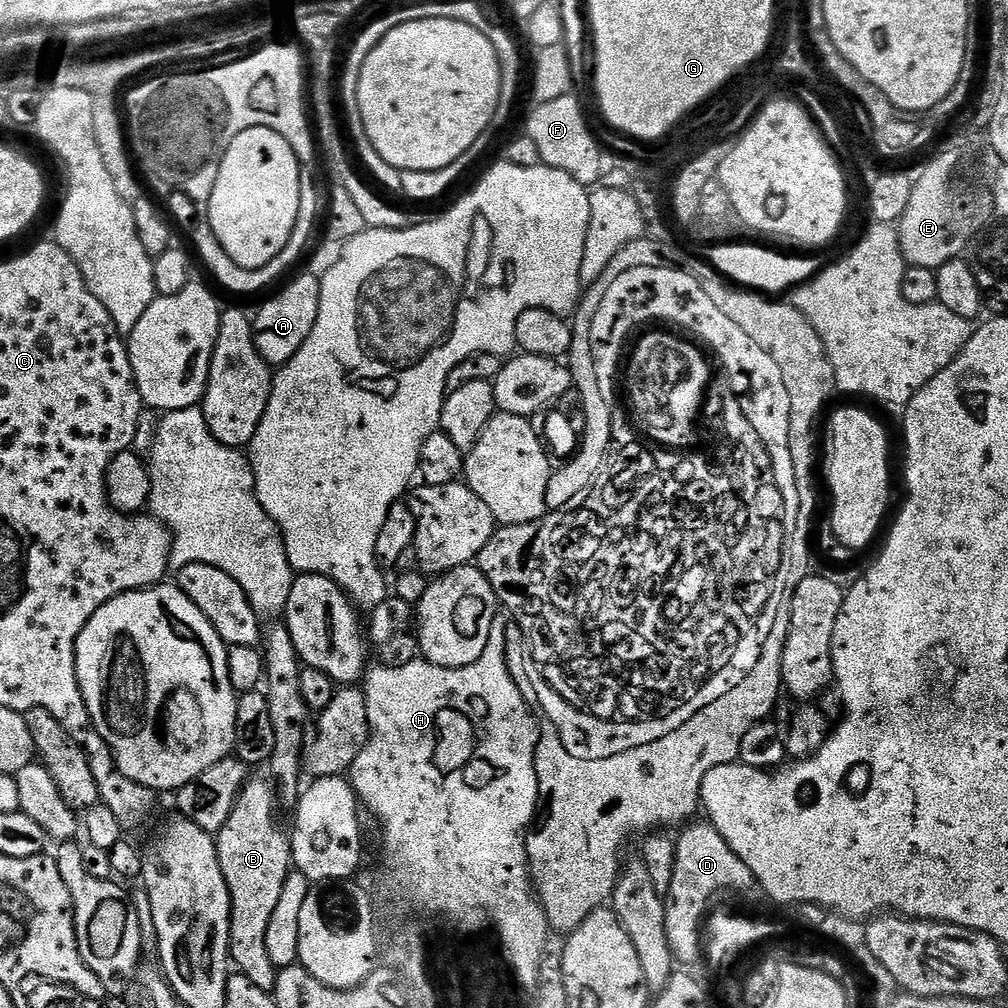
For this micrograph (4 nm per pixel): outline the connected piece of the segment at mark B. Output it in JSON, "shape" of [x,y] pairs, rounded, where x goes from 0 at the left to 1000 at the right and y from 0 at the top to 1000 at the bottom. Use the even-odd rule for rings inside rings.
{"shape":[[[247,772],[242,776],[242,782],[236,788],[232,796],[232,804],[228,812],[224,812],[224,819],[213,826],[214,842],[216,843],[216,855],[220,859],[220,871],[224,871],[224,879],[228,883],[228,899],[230,910],[228,911],[228,935],[226,943],[231,957],[236,959],[237,967],[248,970],[252,978],[260,978],[260,982],[273,985],[275,961],[272,954],[268,954],[268,945],[264,943],[264,922],[268,920],[268,911],[272,908],[272,902],[276,899],[276,890],[280,887],[280,879],[284,879],[284,871],[291,864],[290,835],[285,824],[278,822],[274,814],[276,805],[276,786],[265,773],[253,774]]]}

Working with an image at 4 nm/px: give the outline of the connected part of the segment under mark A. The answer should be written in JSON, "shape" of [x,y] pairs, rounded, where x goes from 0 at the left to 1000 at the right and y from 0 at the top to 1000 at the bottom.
{"shape":[[[298,274],[290,278],[278,291],[274,298],[266,298],[252,313],[252,328],[256,351],[267,363],[281,363],[296,351],[296,347],[304,339],[308,327],[312,327],[312,319],[315,315],[317,303],[317,278],[310,274]]]}

